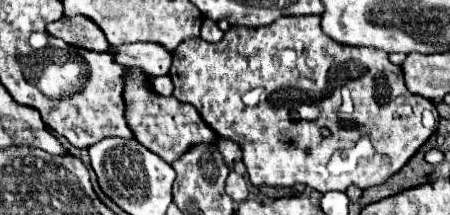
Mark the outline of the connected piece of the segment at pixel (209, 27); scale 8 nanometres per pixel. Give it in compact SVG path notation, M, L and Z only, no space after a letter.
M204 19L200 37L202 37L204 41L208 41L208 43L218 43L218 41L224 37L224 31L222 31L212 19Z

